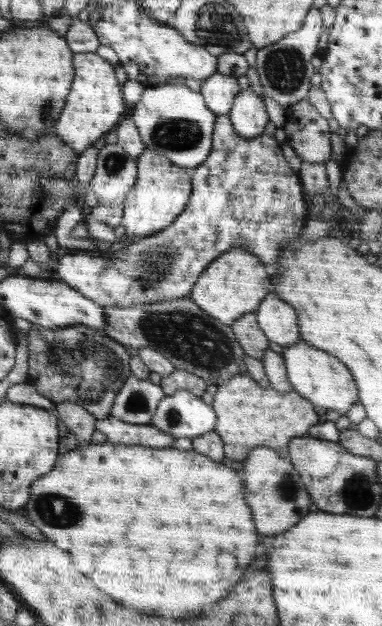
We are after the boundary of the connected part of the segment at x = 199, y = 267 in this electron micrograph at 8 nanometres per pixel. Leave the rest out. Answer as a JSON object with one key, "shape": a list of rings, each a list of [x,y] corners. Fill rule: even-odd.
{"shape":[[[229,114],[217,116],[214,132],[214,148],[202,165],[193,169],[192,194],[184,211],[168,226],[168,229],[148,237],[134,238],[127,252],[107,258],[88,254],[65,255],[55,264],[60,279],[100,305],[146,305],[148,303],[170,301],[189,297],[196,281],[202,276],[214,259],[233,249],[250,251],[266,263],[274,263],[280,258],[285,247],[295,240],[306,222],[305,202],[302,190],[296,184],[292,166],[284,158],[282,146],[274,135],[263,132],[258,137],[242,138],[236,134]]]}

